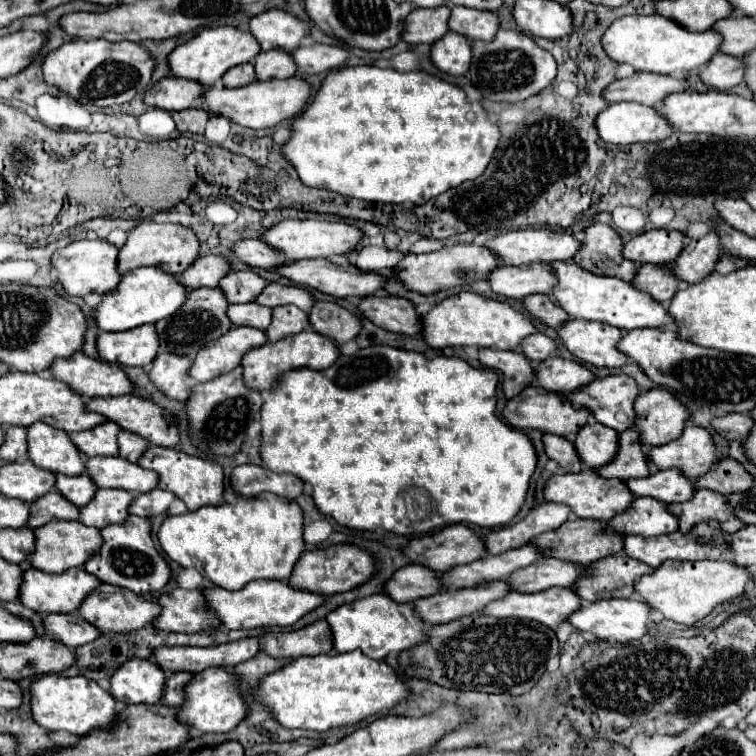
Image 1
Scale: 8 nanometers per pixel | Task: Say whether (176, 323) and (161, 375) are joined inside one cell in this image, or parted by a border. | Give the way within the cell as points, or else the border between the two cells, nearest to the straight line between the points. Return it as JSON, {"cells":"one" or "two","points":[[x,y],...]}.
{"cells":"two","points":[[160,351],[169,351],[173,354],[193,358]]}

